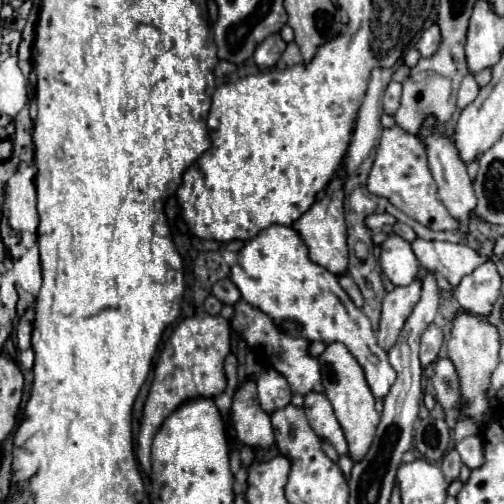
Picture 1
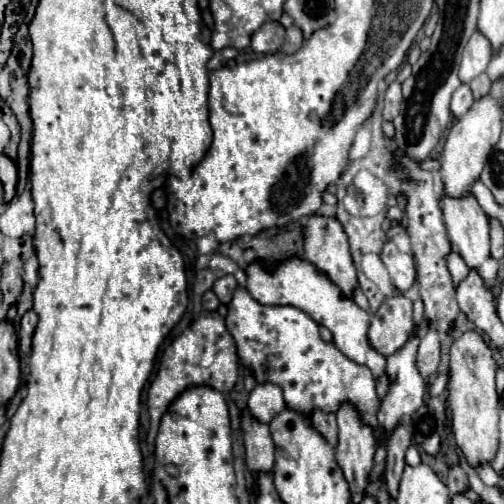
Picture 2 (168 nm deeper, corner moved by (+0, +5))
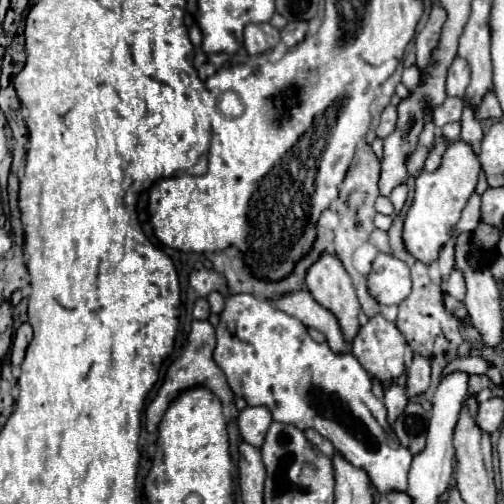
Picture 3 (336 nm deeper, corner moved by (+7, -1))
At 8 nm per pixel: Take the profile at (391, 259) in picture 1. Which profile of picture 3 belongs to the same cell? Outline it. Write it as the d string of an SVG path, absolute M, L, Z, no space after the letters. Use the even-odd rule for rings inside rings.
M379 253L367 275L369 295L381 305L399 305L411 291L409 267L393 255Z

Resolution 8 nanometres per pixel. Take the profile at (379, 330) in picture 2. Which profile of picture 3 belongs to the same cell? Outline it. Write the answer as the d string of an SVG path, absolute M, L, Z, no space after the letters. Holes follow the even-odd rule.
M375 315L369 319L367 325L361 327L361 331L357 333L357 339L353 341L353 355L357 357L357 361L365 367L365 371L383 385L383 389L387 391L391 387L391 383L403 375L405 371L405 337L401 335L401 331L397 331L397 327L393 323L389 323L383 315Z

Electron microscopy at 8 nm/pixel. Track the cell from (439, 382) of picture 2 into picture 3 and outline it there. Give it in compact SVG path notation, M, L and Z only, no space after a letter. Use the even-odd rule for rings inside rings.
M469 356L466 358L457 358L450 362L442 372L441 378L455 371L463 371L468 374L486 374L489 362L480 356Z

